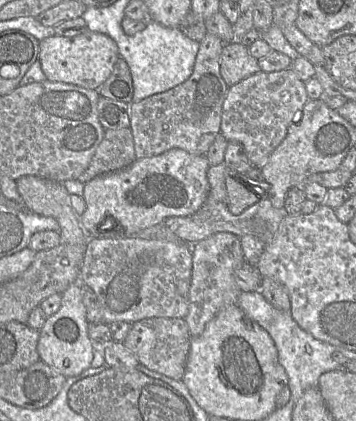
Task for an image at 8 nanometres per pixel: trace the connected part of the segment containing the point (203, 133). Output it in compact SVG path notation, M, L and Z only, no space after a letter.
M207 33L200 42L193 72L183 83L130 103L130 129L134 138L136 159L156 156L179 148L191 154L205 155L220 133L223 102L228 85L220 73L222 40Z

